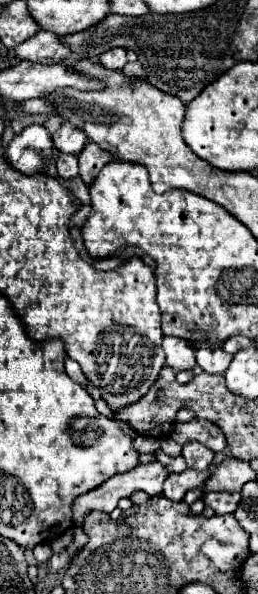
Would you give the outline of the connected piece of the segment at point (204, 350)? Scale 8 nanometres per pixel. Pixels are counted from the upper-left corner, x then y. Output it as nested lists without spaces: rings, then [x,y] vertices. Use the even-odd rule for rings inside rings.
[[[200,345],[196,347],[196,361],[202,371],[210,375],[224,375],[232,361],[232,355],[214,345]]]

